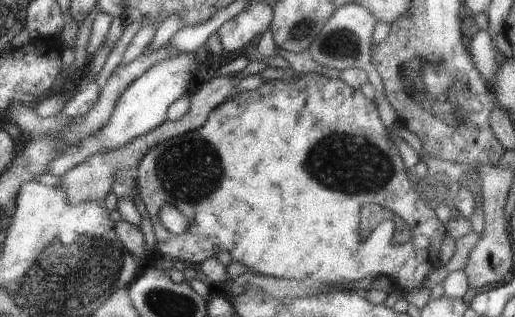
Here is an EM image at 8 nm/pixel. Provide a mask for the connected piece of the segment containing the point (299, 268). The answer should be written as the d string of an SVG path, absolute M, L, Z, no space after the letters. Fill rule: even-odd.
M306 73L305 75L298 74L293 80L289 74L285 80L266 81L255 91L236 93L225 103L215 107L209 113L209 119L197 131L191 131L185 133L185 135L179 135L179 137L171 137L171 139L151 147L134 172L137 179L138 193L141 201L145 203L145 209L147 209L149 219L153 225L156 252L170 260L179 260L198 268L208 258L215 257L218 251L227 251L227 253L231 253L233 262L239 261L239 263L248 267L249 271L253 269L253 273L259 275L263 273L263 276L283 277L283 279L295 279L295 281L309 279L309 281L317 281L317 283L353 283L353 281L361 281L361 279L367 279L367 277L383 275L383 277L392 280L395 290L404 293L419 288L423 279L433 269L437 270L441 266L437 253L439 253L439 245L441 245L443 235L445 235L445 225L437 219L435 211L429 209L425 205L425 201L413 191L413 185L411 185L407 176L405 163L398 148L389 137L389 132L380 118L375 101L365 97L359 88L349 87L341 79L329 79L317 73ZM164 200L173 203L175 209L189 221L189 227L187 227L185 233L175 235L167 231L162 225L159 211L161 211L161 204ZM367 203L375 203L379 207L389 209L395 217L403 219L411 227L411 231L409 231L411 241L405 243L405 245L403 243L397 245L393 241L395 221L383 221L367 237L361 237L359 211Z

